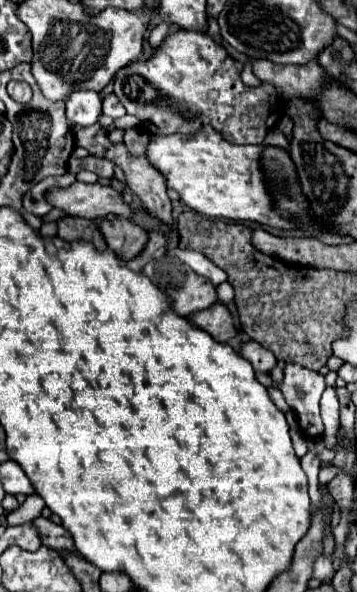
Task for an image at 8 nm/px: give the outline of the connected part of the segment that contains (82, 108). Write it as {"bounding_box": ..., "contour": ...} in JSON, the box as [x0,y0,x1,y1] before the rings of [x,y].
{"bounding_box":[66,90,102,126],"contour":[[[74,90],[66,98],[66,118],[70,124],[90,126],[102,114],[102,98],[94,90]]]}

